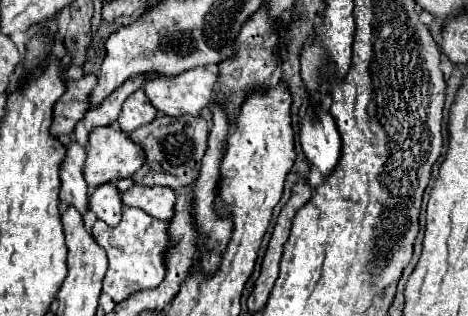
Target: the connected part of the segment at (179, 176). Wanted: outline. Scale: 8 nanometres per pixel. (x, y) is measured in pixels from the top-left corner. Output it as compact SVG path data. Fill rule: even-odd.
M159 113L155 121L131 133L131 141L137 141L137 145L141 145L147 155L147 167L139 169L139 173L133 173L133 183L147 187L165 185L171 189L191 185L199 177L201 159L207 149L207 135L209 123L203 117L169 117Z

